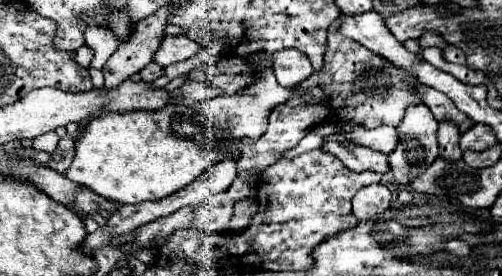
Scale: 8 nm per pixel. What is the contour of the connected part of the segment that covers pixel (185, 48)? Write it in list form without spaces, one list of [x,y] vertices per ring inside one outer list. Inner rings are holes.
[[[176,35],[176,37],[164,37],[158,51],[154,53],[154,63],[160,67],[168,67],[172,63],[178,61],[186,61],[192,55],[196,55],[202,47],[196,45],[196,41],[184,37],[184,35]]]

